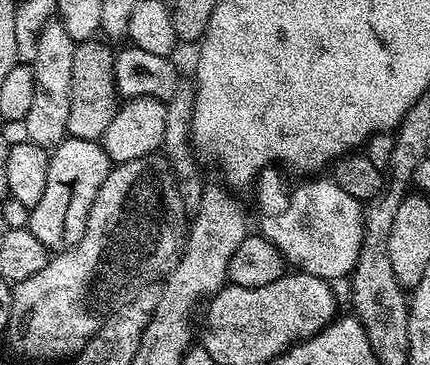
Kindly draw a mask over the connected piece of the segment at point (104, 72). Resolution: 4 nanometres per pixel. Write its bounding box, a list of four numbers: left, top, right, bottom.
[66,38,119,141]

